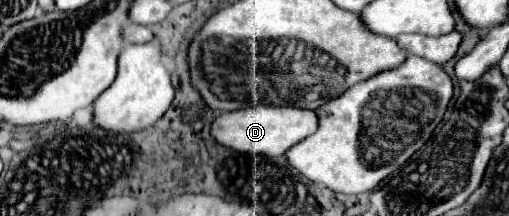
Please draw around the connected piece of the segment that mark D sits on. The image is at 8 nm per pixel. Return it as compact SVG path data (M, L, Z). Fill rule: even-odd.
M251 106L245 110L223 112L211 124L211 136L221 144L241 154L265 154L281 156L299 140L311 136L317 130L317 116L313 110L295 106Z

